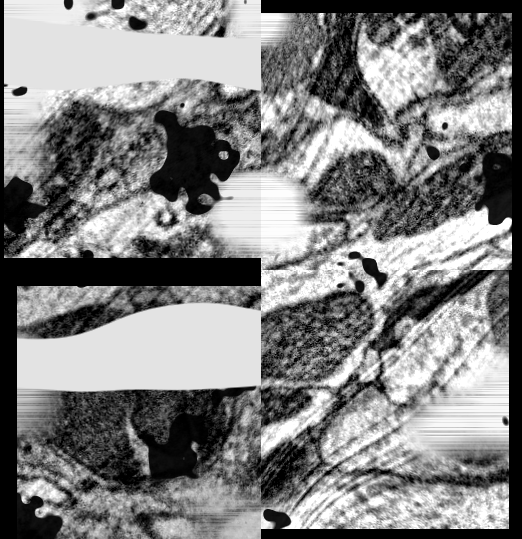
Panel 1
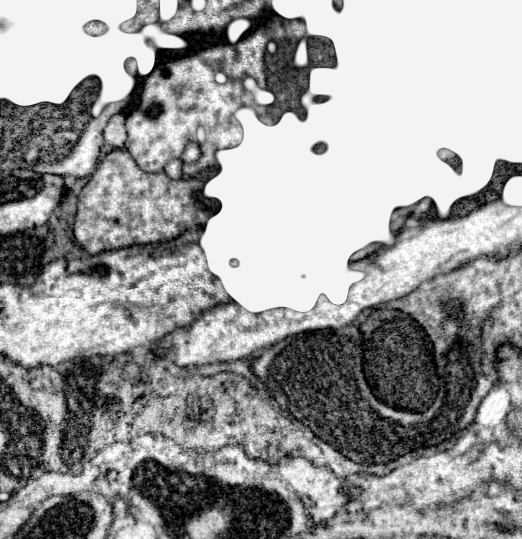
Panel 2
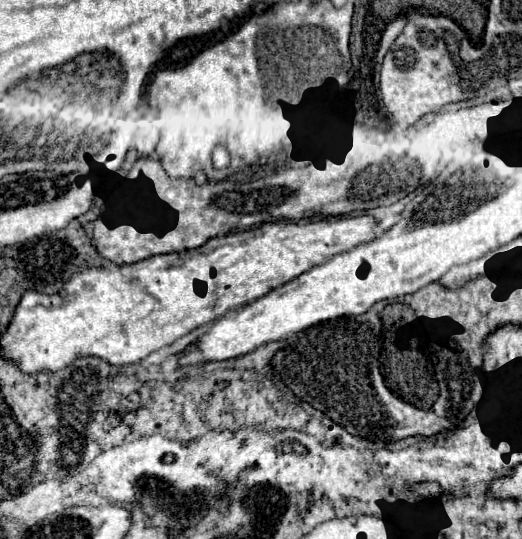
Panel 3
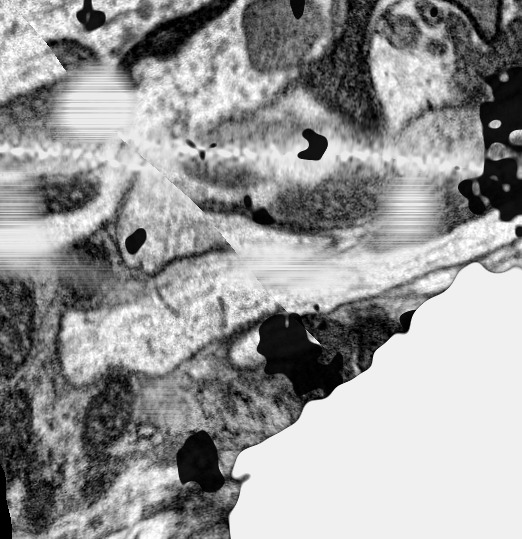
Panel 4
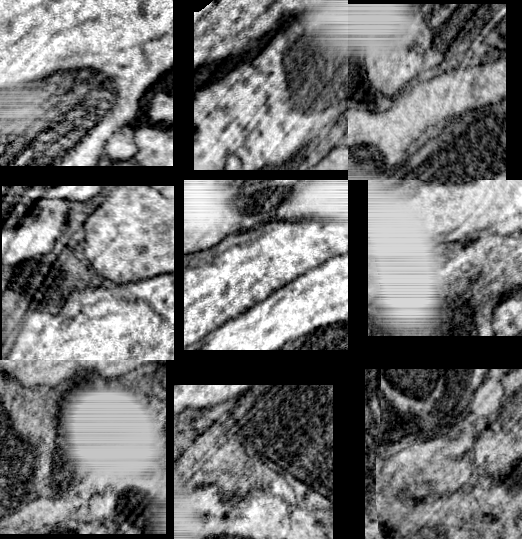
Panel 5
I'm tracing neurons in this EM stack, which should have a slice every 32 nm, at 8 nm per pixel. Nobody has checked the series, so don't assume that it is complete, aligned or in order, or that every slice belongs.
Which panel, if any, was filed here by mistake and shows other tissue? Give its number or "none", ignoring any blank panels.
none

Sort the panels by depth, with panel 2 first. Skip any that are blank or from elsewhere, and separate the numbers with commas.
2, 5, 3, 1, 4

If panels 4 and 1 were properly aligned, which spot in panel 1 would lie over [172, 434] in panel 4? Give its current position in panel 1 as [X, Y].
[137, 183]

